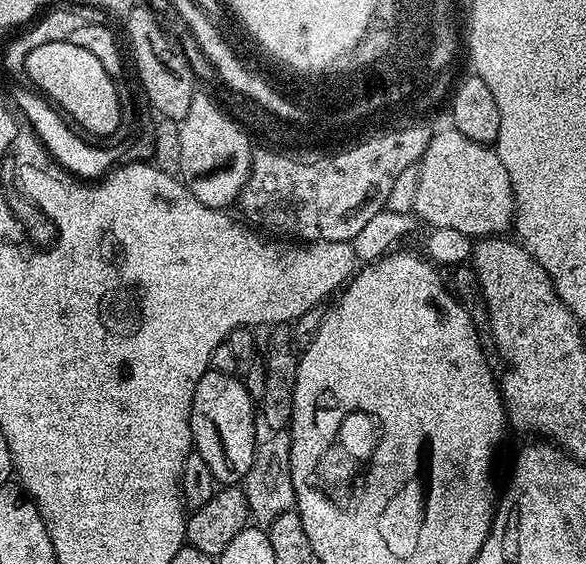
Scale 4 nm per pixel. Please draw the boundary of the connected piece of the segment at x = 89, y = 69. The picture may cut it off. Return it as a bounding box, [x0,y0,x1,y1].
[24,41,122,137]

